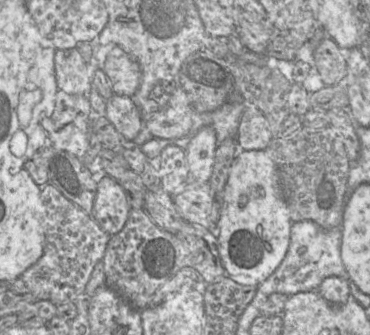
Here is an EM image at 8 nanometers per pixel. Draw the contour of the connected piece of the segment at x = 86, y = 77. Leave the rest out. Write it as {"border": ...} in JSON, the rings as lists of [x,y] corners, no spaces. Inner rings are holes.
{"border":[[[57,49],[54,57],[58,88],[69,94],[89,95],[92,77],[88,66],[74,49]]]}

